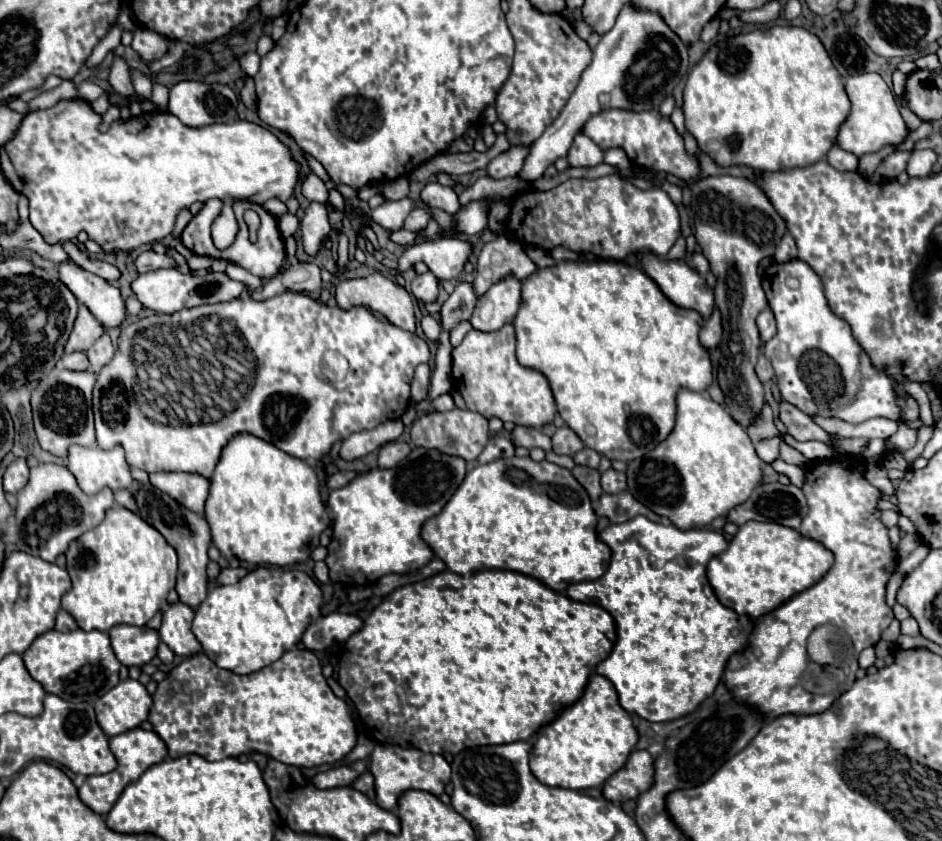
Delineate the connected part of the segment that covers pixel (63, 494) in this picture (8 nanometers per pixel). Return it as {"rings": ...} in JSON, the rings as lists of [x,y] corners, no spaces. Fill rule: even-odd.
{"rings":[[[38,464],[30,468],[28,484],[18,492],[18,506],[16,506],[16,548],[38,556],[48,562],[56,562],[60,554],[64,554],[72,540],[80,534],[96,528],[104,518],[104,512],[114,504],[114,494],[110,488],[100,490],[94,496],[84,494],[74,476],[62,464]],[[60,494],[60,510],[46,510],[44,506]]]}

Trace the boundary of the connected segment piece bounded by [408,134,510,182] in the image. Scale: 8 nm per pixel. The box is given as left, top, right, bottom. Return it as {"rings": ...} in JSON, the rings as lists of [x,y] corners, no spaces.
{"rings":[[[500,134],[496,144],[484,154],[466,152],[466,154],[440,154],[440,156],[434,156],[428,162],[420,164],[412,174],[408,174],[408,180],[410,182],[426,182],[428,178],[432,178],[432,176],[436,176],[440,172],[446,172],[446,174],[452,174],[452,176],[470,174],[474,170],[486,168],[488,162],[492,158],[496,158],[500,152],[508,150],[508,146],[510,146],[510,142],[508,142],[506,134]]]}

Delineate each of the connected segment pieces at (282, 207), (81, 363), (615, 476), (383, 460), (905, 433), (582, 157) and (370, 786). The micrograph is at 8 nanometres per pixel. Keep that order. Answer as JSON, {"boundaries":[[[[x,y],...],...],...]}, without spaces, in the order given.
{"boundaries":[[[[272,198],[272,200],[264,202],[262,206],[264,206],[268,212],[272,212],[274,216],[282,216],[282,214],[288,214],[288,208],[286,208],[286,204],[284,204],[282,200],[278,200],[278,198]]],[[[84,352],[64,354],[62,364],[64,364],[64,368],[68,368],[68,370],[88,370],[88,368],[90,368],[90,362],[88,362],[88,358],[86,358]]],[[[606,470],[602,474],[602,490],[606,494],[620,494],[622,490],[626,490],[626,476],[624,472],[616,472],[616,470]]],[[[390,442],[384,444],[380,454],[378,454],[378,464],[380,468],[394,468],[400,460],[404,460],[404,456],[410,454],[410,446],[406,442]]],[[[900,422],[898,432],[890,438],[890,444],[896,446],[900,452],[906,452],[908,448],[912,448],[916,442],[916,430],[910,430],[904,422]]],[[[580,130],[568,152],[570,166],[596,166],[602,162],[602,158],[604,158],[604,150]]],[[[364,772],[362,776],[358,776],[352,786],[358,790],[358,792],[364,792],[368,798],[374,798],[374,778],[370,772]]]]}

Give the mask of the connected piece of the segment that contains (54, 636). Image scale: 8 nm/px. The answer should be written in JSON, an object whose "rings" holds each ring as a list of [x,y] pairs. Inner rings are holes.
{"rings":[[[80,628],[72,632],[48,630],[30,644],[30,648],[24,652],[22,658],[30,676],[38,680],[48,694],[60,696],[62,700],[68,702],[92,702],[92,692],[94,700],[98,700],[100,696],[104,696],[104,692],[108,692],[120,682],[118,680],[120,662],[112,652],[108,634],[100,630],[92,632],[84,632]],[[92,670],[94,670],[94,684],[92,684]]]}

